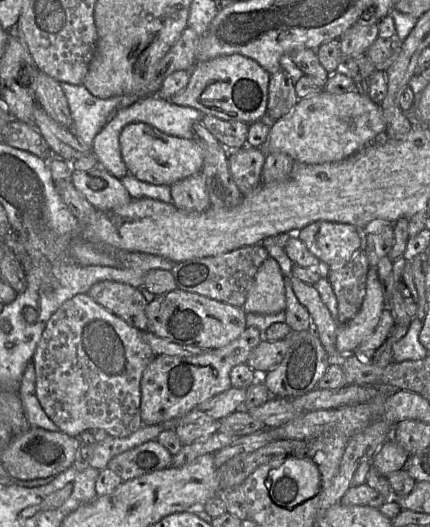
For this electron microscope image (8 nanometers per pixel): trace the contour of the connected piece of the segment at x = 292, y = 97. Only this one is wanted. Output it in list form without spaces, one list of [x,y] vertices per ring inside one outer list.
[[[282,69],[270,76],[266,116],[277,121],[288,114],[298,102],[295,83]]]

